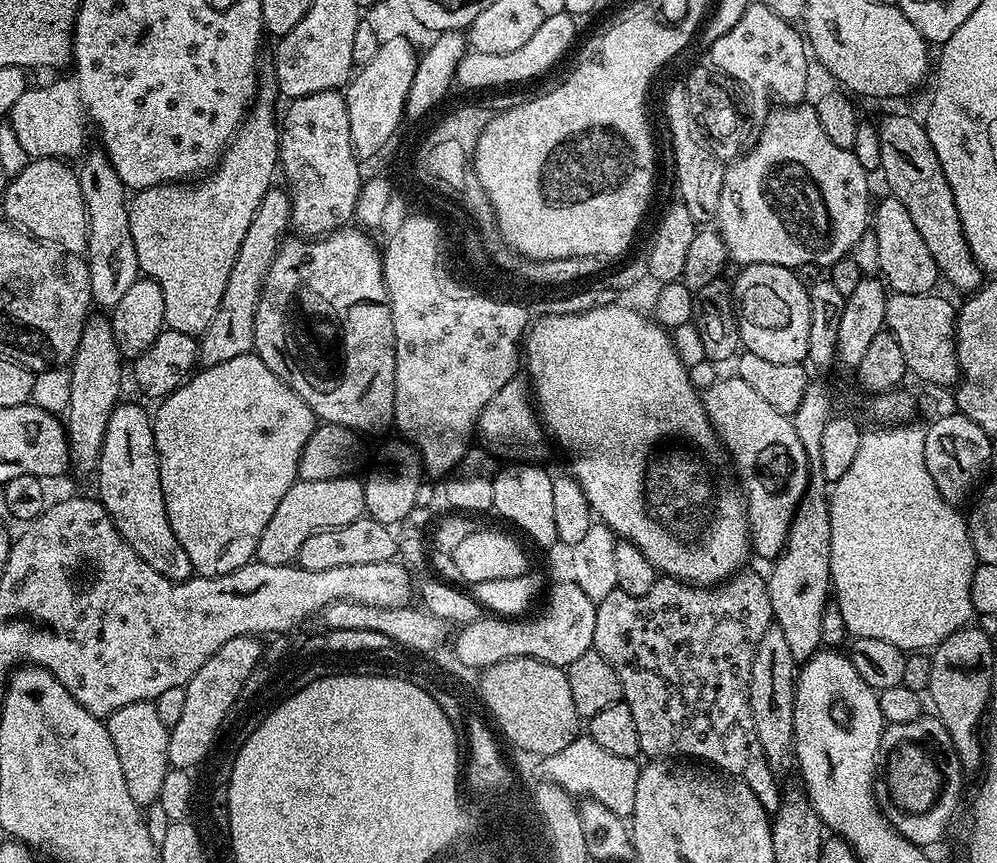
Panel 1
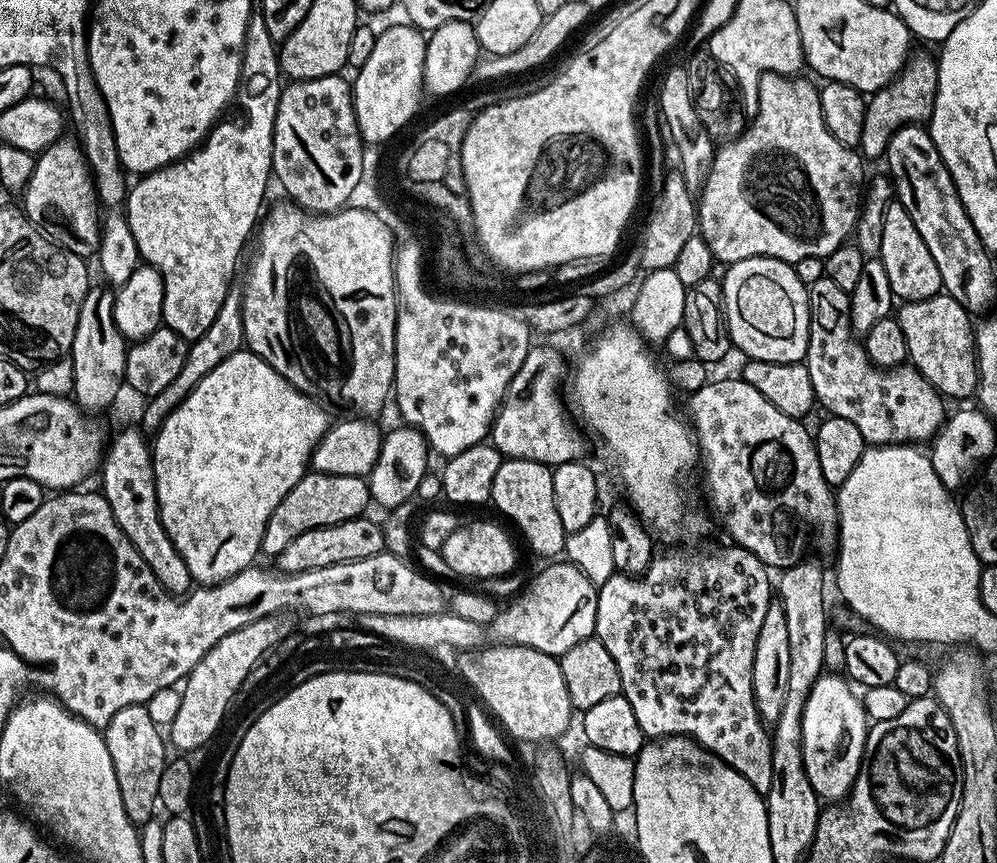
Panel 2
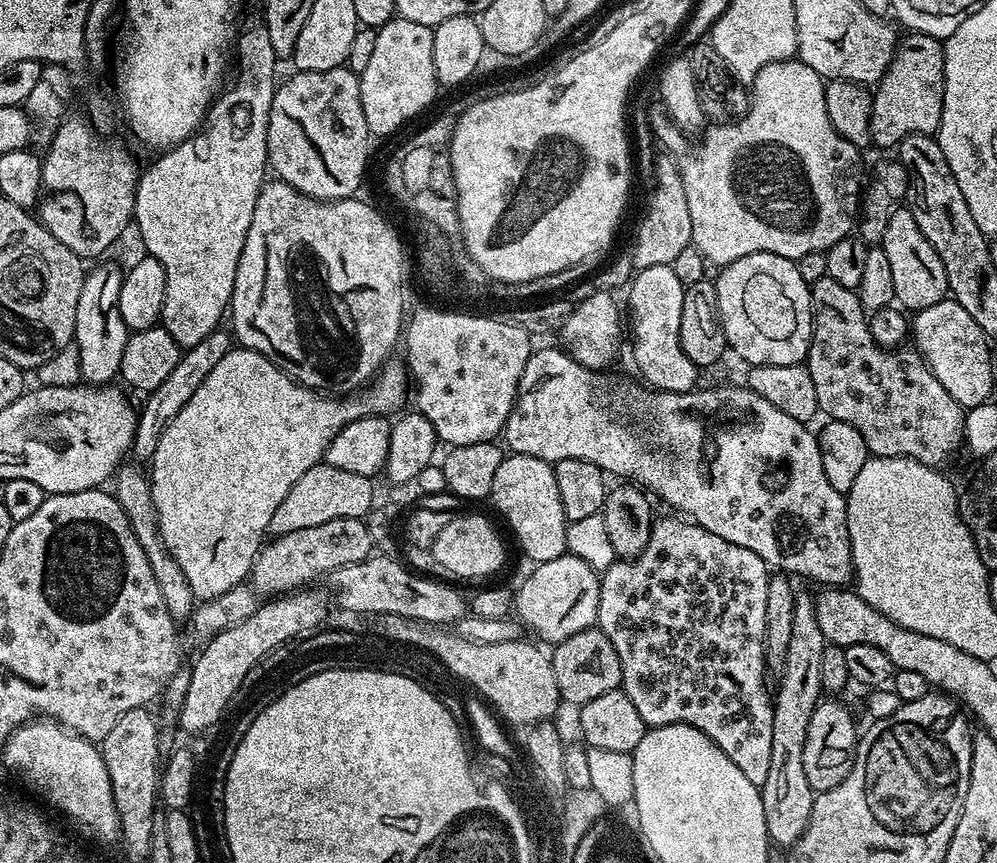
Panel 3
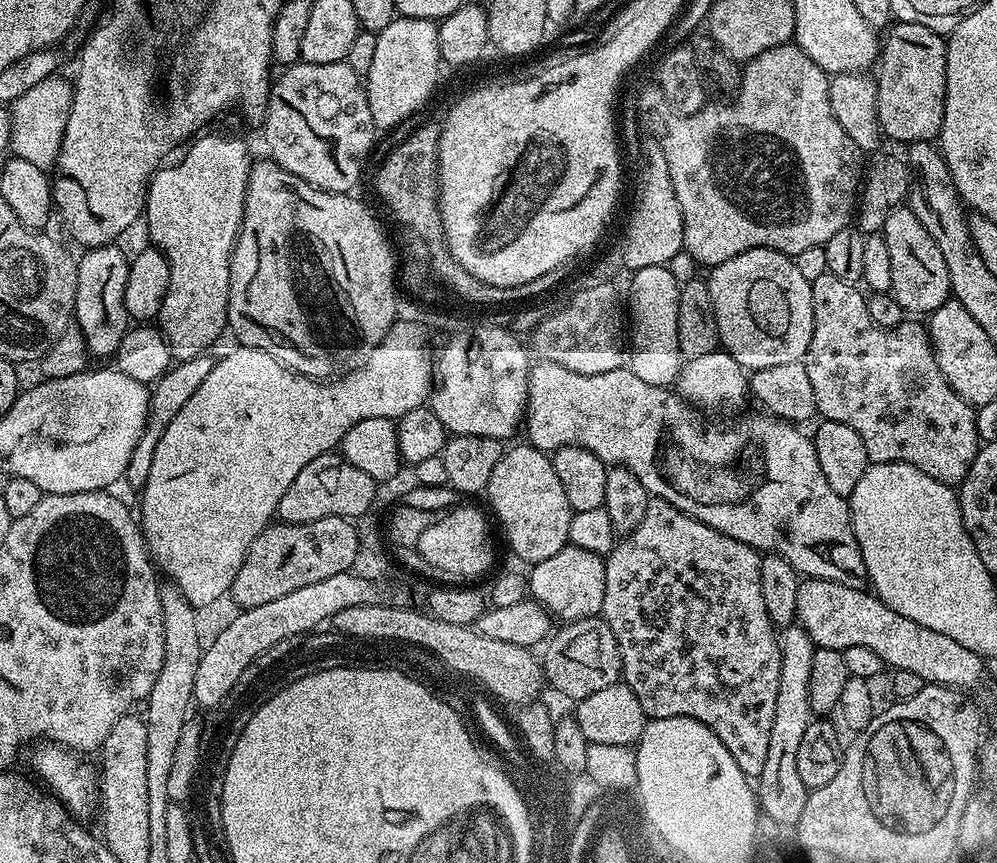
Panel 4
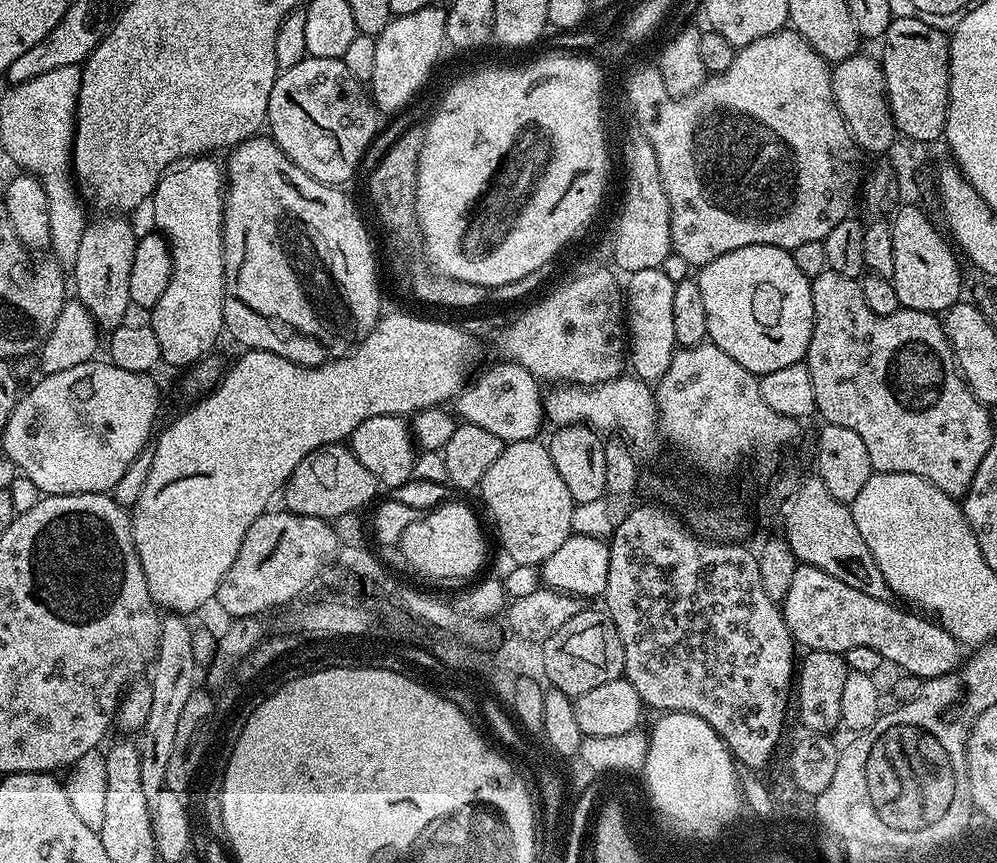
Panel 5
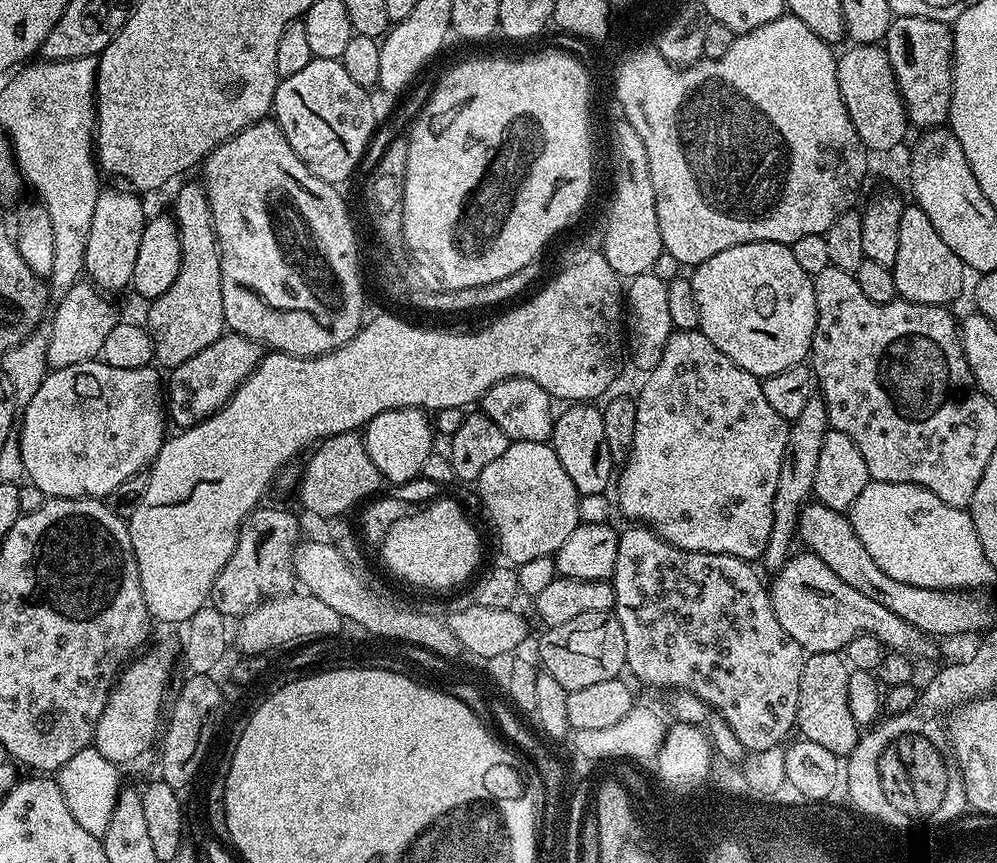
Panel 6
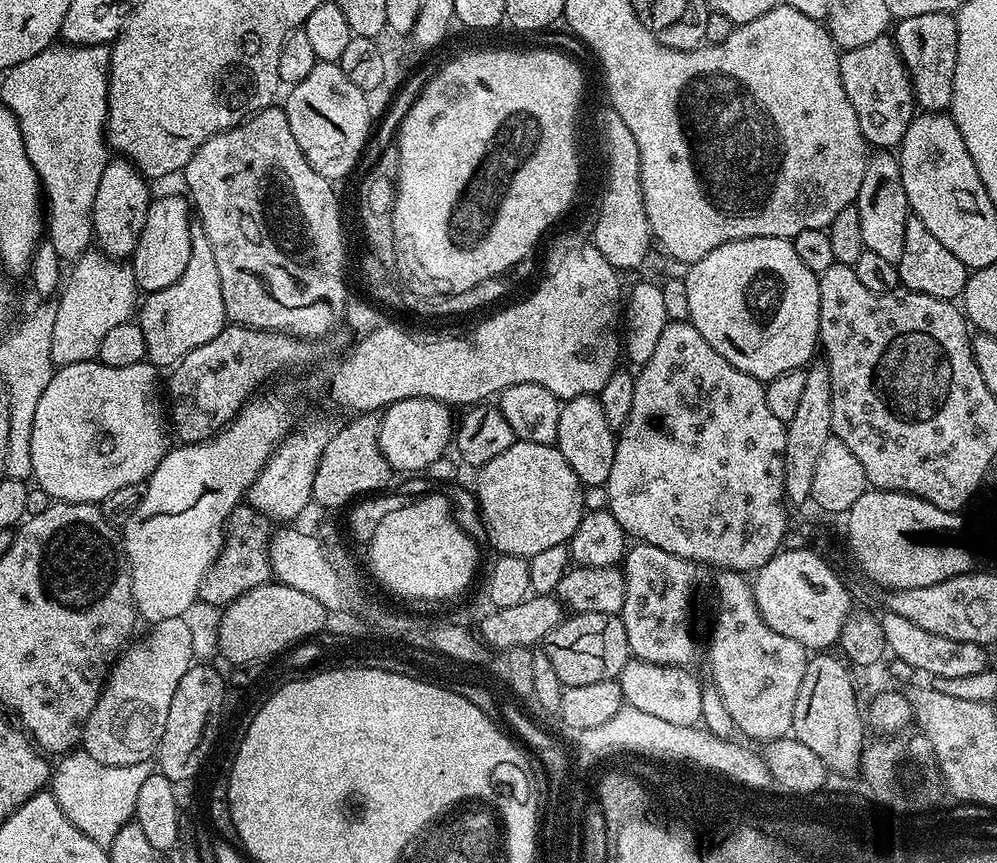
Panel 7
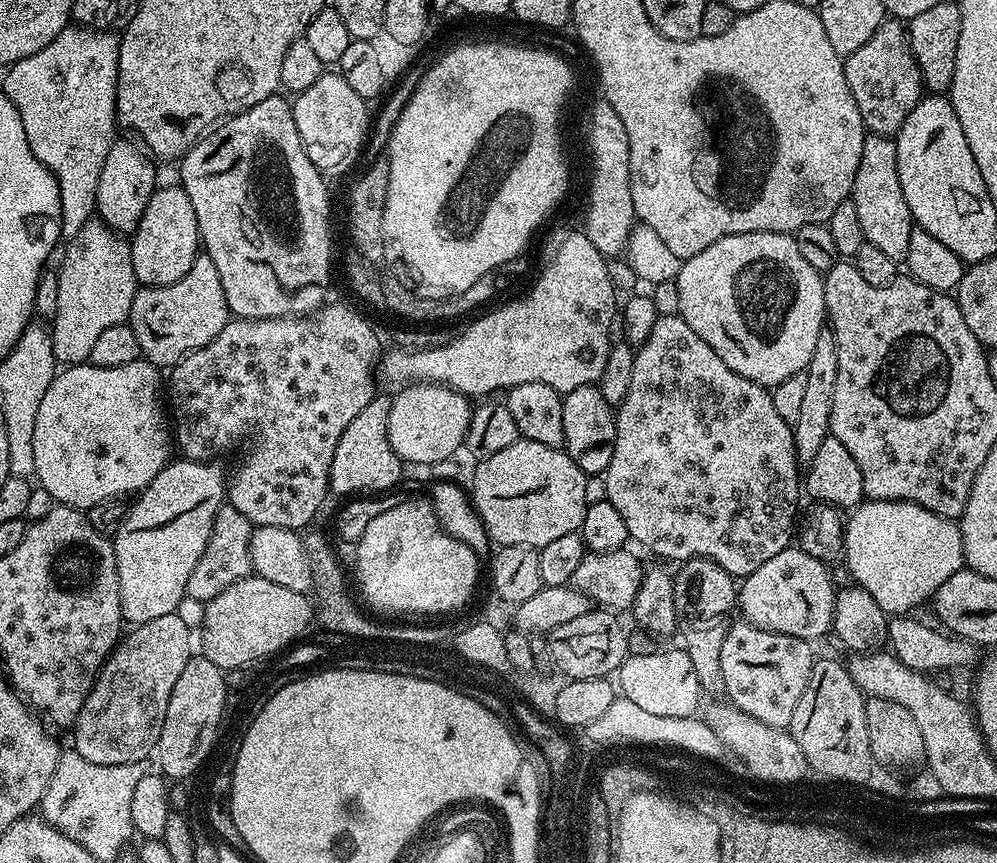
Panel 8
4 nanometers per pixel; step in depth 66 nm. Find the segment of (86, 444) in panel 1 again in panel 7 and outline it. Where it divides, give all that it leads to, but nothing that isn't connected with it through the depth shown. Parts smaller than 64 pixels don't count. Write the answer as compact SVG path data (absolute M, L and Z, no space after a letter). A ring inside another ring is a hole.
M123 158L109 159L106 170L98 182L98 194L94 194L92 211L92 235L94 244L105 256L127 261L138 246L142 226L146 226L146 210L150 203L149 181L137 170L135 164Z

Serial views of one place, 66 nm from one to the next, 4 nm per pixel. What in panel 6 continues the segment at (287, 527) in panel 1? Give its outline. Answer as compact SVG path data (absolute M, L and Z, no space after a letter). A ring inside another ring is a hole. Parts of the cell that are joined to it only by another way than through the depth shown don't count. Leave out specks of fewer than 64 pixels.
M359 431L343 432L337 436L330 436L326 440L320 441L311 449L312 457L308 460L308 465L304 468L304 473L300 476L300 500L303 511L313 511L322 516L343 517L348 514L356 503L367 501L375 497L381 491L382 477L378 466L370 462L370 454L366 454L363 435Z

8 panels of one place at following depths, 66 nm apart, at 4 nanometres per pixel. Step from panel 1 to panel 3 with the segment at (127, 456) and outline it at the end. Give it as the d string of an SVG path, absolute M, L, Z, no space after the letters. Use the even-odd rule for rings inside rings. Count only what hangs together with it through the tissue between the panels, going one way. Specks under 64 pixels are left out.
M124 462L114 473L114 495L126 518L130 530L134 530L134 538L138 538L138 546L146 554L146 562L150 571L154 573L154 582L158 582L158 590L166 602L166 610L170 610L173 620L177 622L187 621L194 611L197 603L195 594L190 590L190 582L186 582L186 576L182 574L182 568L178 562L166 550L166 546L160 537L160 527L156 515L156 507L152 501L152 482L139 463Z

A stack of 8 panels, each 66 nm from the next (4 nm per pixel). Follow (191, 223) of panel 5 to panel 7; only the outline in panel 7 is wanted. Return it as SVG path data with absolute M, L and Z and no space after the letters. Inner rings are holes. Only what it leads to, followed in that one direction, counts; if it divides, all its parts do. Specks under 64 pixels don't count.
M198 222L193 223L190 230L190 262L186 270L182 270L182 278L143 297L138 308L138 323L142 338L146 338L147 363L156 365L160 370L179 364L190 350L206 346L206 342L210 342L210 338L226 326L222 282L218 278L218 265L214 263L214 250L210 250L210 238L206 238Z

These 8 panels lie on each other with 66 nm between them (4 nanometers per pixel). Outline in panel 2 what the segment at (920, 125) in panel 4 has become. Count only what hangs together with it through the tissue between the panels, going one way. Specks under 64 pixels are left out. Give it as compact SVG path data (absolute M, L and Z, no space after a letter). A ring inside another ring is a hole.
M920 52L909 55L908 63L897 74L888 87L871 93L867 101L868 109L866 118L862 122L862 138L860 139L859 151L869 161L876 160L888 151L890 138L900 128L907 124L923 125L932 115L932 107L935 104L936 91L938 90L938 66L935 55L927 56Z

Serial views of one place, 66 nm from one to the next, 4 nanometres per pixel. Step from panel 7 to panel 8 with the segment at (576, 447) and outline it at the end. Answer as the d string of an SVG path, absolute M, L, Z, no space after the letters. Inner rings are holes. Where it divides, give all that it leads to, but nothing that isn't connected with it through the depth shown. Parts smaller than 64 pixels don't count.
M596 384L578 386L578 390L563 393L562 434L564 451L583 470L585 476L598 476L608 469L610 458L614 458L616 413L614 405L606 402L602 390Z

